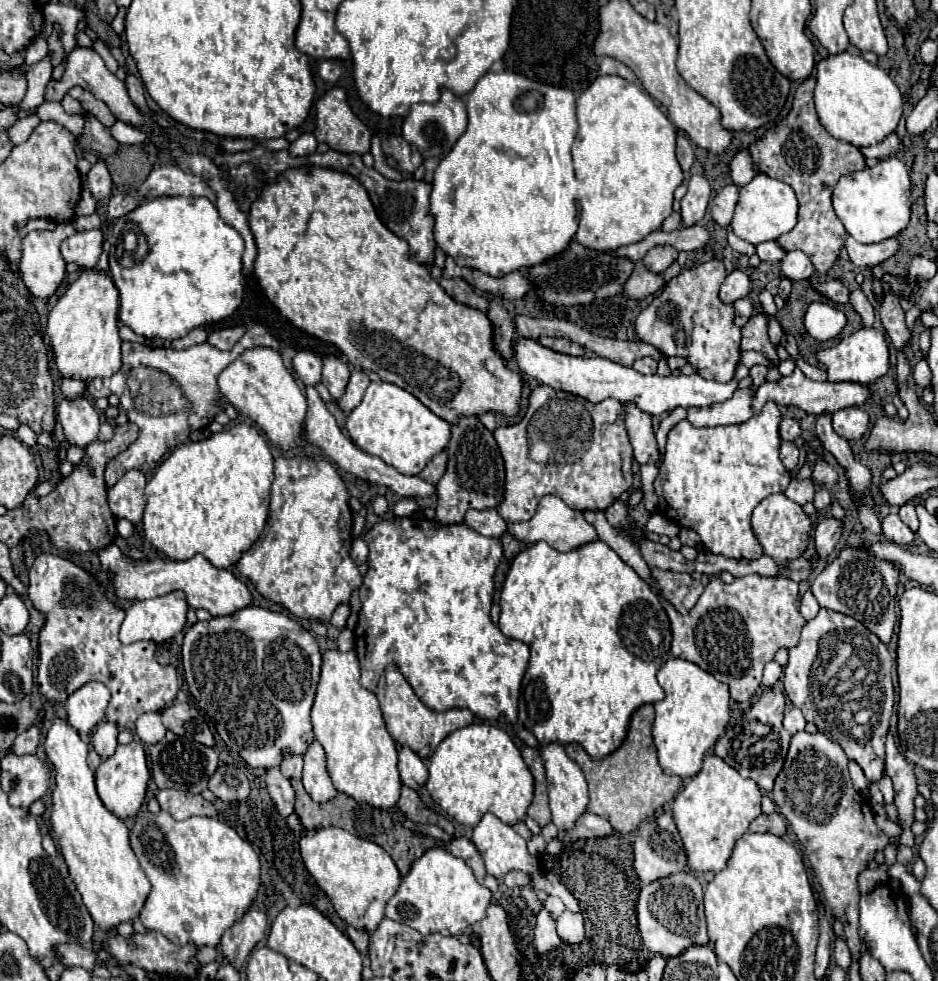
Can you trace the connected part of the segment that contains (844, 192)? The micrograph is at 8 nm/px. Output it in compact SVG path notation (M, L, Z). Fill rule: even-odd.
M889 156L881 160L873 168L865 168L861 172L853 172L841 176L833 190L833 208L845 230L857 242L883 242L887 238L897 236L909 224L911 214L911 182L905 162L897 156Z

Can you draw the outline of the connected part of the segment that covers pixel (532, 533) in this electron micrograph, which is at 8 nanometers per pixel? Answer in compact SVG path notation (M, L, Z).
M543 496L539 506L537 506L537 512L535 516L529 520L529 522L517 522L517 524L507 524L507 532L511 536L515 536L517 540L525 542L525 544L535 544L539 540L545 540L551 548L555 550L561 550L561 552L567 552L567 550L573 550L581 544L587 544L591 540L597 538L595 534L595 528L591 524L585 522L583 518L583 512L581 510L571 510L561 498L557 496Z

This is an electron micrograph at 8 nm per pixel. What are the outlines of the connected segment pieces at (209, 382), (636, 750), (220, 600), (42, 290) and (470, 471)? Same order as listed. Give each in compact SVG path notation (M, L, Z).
M261 324L249 328L233 346L233 350L227 352L221 352L211 344L195 344L187 350L173 350L123 341L123 366L117 374L111 376L109 388L113 394L119 396L119 408L129 416L129 422L139 426L139 438L125 452L109 460L105 470L107 486L113 486L127 470L141 470L143 474L151 474L159 466L159 460L169 452L169 448L187 442L193 430L207 426L219 412L219 408L215 406L215 402L221 400L221 394L217 390L217 376L241 352L255 346L279 348L279 342Z
M645 704L633 712L627 728L627 736L623 744L609 756L601 760L593 760L579 744L567 744L567 756L577 762L587 778L589 786L589 806L587 810L605 818L617 832L629 834L633 832L641 820L653 816L665 804L669 804L679 792L683 780L679 776L669 776L661 770L657 762L657 752L651 740L653 730L653 704Z
M111 544L99 552L101 570L107 572L113 580L113 592L121 600L145 600L155 598L161 594L169 594L173 590L181 590L187 596L189 606L205 608L211 616L227 616L251 604L251 592L247 590L245 582L241 582L231 570L215 568L207 562L205 556L195 554L189 560L177 562L169 558L149 558L143 562L135 562L121 554L119 546Z
M61 222L61 224L57 224L55 230L33 230L21 240L19 272L21 272L21 278L23 278L25 286L29 288L29 292L33 296L49 298L57 290L57 286L63 282L63 278L65 278L65 260L61 258L59 246L71 234L75 234L75 228L71 226L71 222Z
M461 418L451 428L447 446L449 464L437 484L437 520L441 524L459 524L467 510L493 510L503 502L505 494L505 468L499 446L493 434L479 422L479 418Z

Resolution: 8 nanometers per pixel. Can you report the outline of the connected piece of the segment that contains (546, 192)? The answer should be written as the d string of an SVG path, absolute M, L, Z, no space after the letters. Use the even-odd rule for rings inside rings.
M487 72L483 78L477 80L475 88L467 96L467 130L457 140L453 150L439 162L433 178L433 192L431 192L431 214L435 218L435 240L441 246L445 254L449 254L457 266L473 268L479 272L485 272L495 278L503 278L503 274L511 274L515 270L537 266L539 262L547 262L547 258L555 258L555 254L561 254L571 246L571 240L575 236L575 230L579 226L579 208L577 208L577 180L573 174L573 162L571 162L571 146L577 134L577 118L575 118L575 96L569 88L555 88L549 84L541 84L535 80L529 80L523 74L517 72Z

